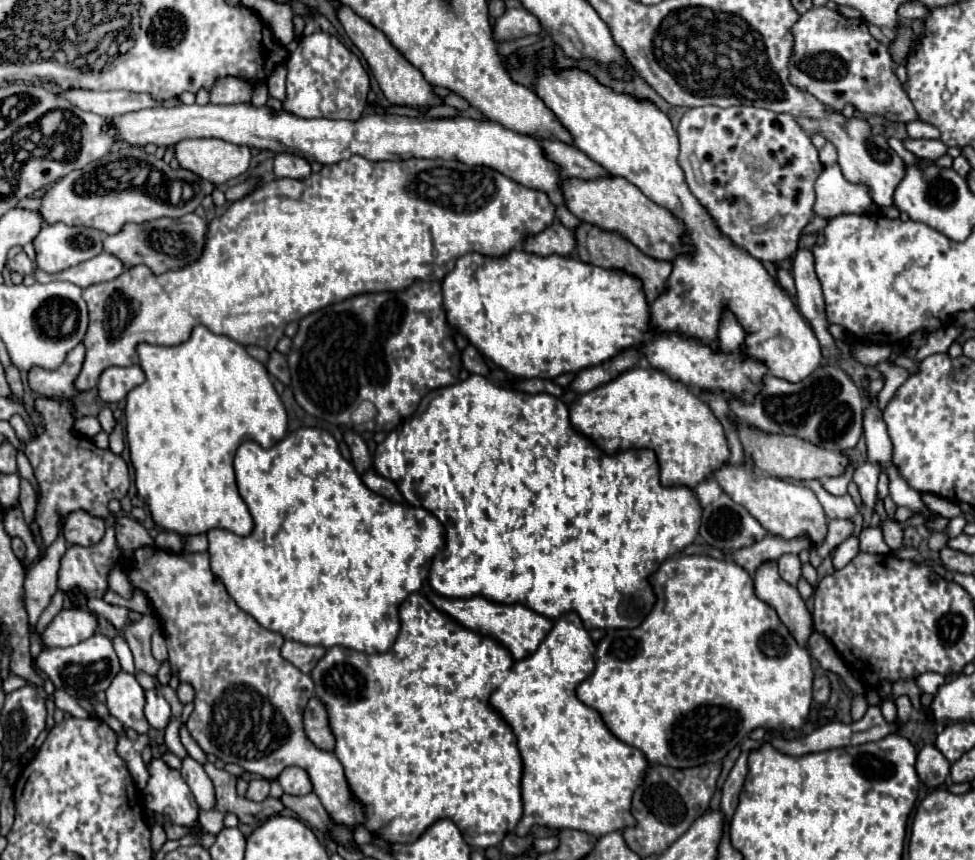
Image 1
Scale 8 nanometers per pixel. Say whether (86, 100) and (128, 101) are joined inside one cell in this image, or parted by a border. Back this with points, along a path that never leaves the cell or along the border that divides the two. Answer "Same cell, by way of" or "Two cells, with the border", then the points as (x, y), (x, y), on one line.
Same cell, by way of (111, 110)

